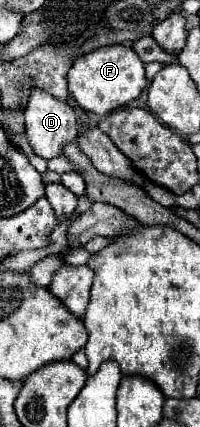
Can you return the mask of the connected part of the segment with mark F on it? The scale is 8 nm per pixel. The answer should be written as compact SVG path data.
M121 44L103 46L89 54L79 56L69 68L67 82L69 82L69 94L73 96L73 100L83 110L93 112L97 116L105 116L111 110L129 104L131 100L139 98L139 94L147 88L145 64L141 62L141 58L133 48L121 46Z

